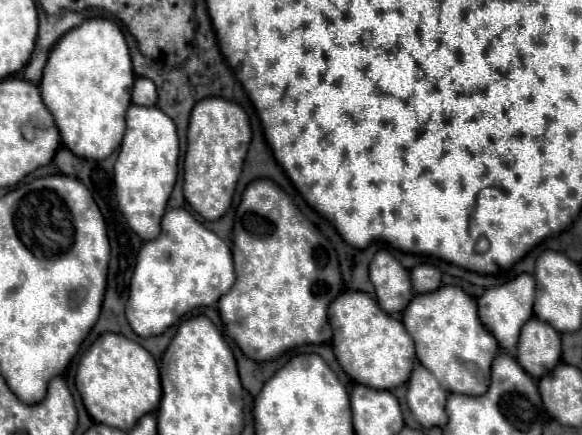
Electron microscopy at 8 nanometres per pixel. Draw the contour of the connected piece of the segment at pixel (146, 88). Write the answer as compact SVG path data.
M145 77L135 79L133 103L135 105L145 105L145 107L157 103L157 91L155 91L155 83L151 79L145 79Z

